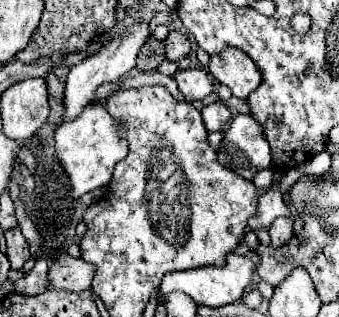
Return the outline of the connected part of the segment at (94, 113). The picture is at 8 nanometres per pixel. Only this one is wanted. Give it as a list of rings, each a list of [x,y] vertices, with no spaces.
[[[89,104],[75,120],[67,120],[55,132],[57,154],[73,184],[73,196],[81,198],[99,186],[109,184],[113,168],[127,156],[127,140],[119,136],[119,120],[115,120],[103,104]]]

